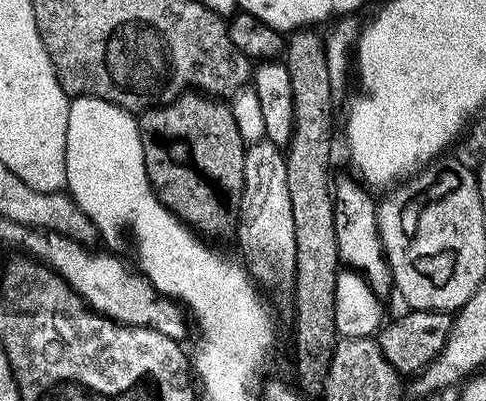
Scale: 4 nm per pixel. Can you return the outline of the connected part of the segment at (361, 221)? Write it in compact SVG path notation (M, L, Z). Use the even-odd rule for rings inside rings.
M356 179L353 180L338 181L335 186L334 230L337 232L339 258L346 267L361 274L374 293L385 296L392 293L394 282L379 238L377 202Z

